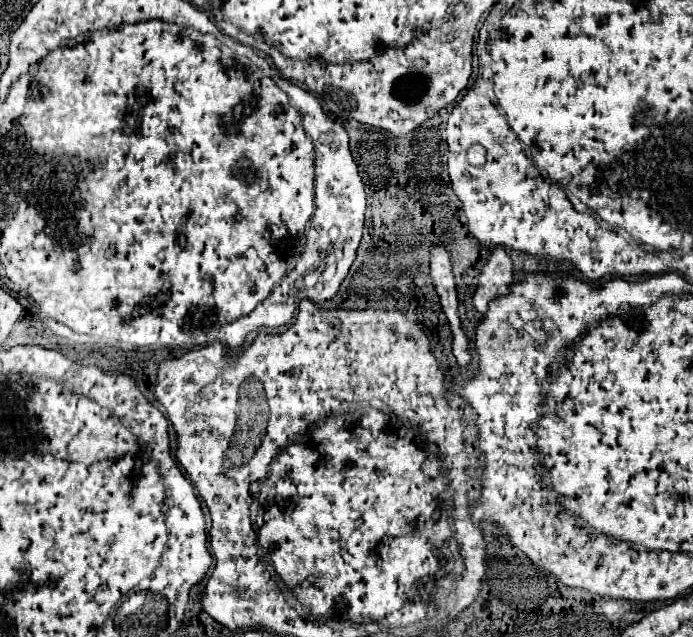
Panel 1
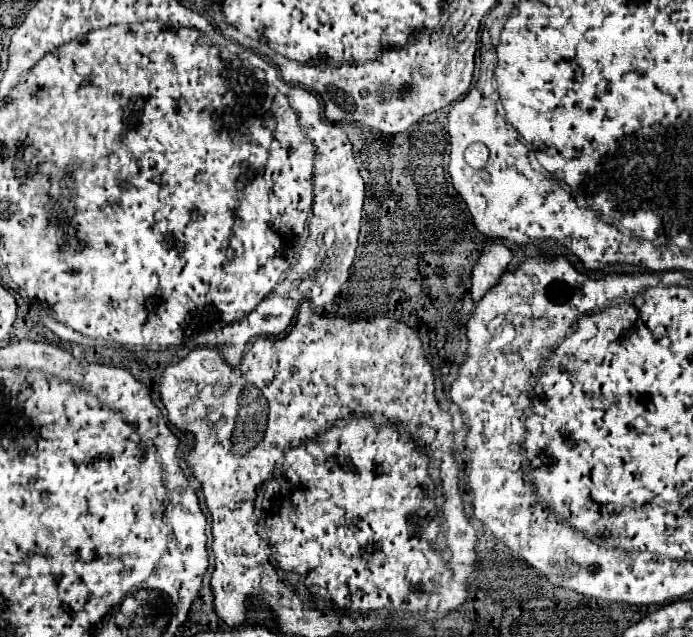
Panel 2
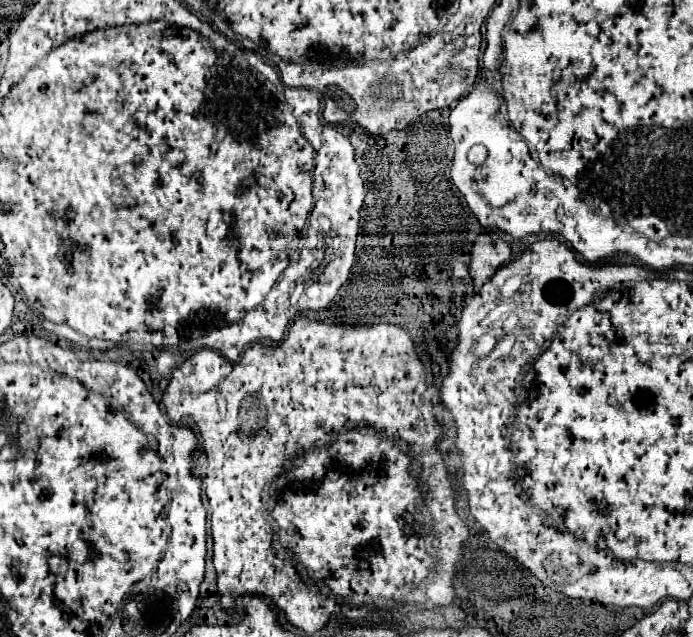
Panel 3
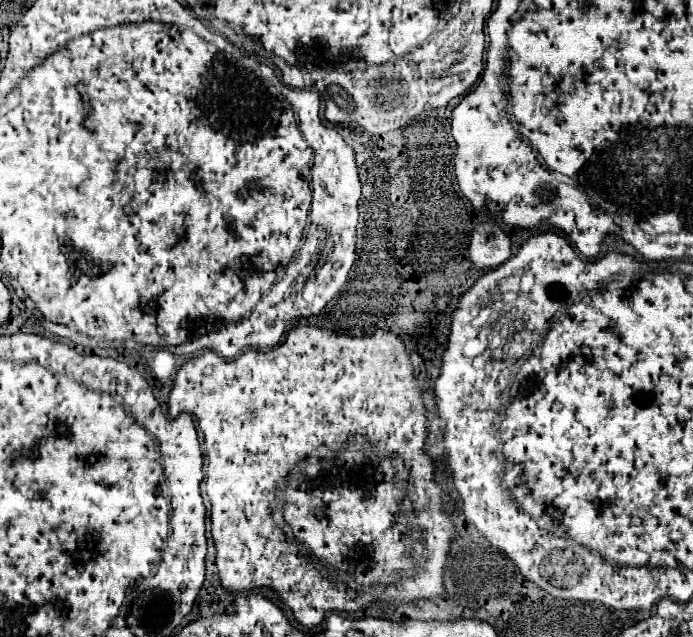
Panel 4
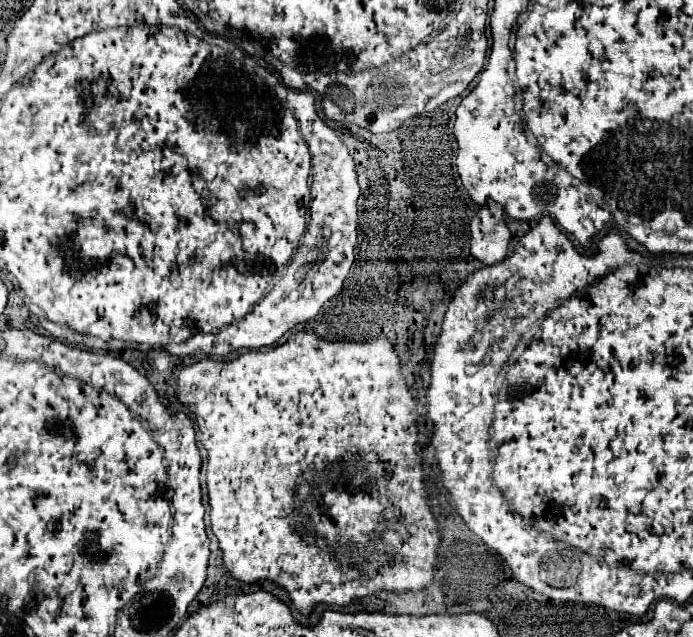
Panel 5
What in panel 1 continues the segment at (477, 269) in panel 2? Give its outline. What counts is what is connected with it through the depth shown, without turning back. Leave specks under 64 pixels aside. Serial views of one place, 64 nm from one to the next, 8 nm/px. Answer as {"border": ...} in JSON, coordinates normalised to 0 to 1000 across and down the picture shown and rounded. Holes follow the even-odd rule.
{"border":[[[713,389],[707,408],[690,433],[690,452],[684,458],[684,484],[693,496],[704,490],[704,477],[722,465],[730,465],[736,446],[742,443],[739,408],[727,389]]]}

